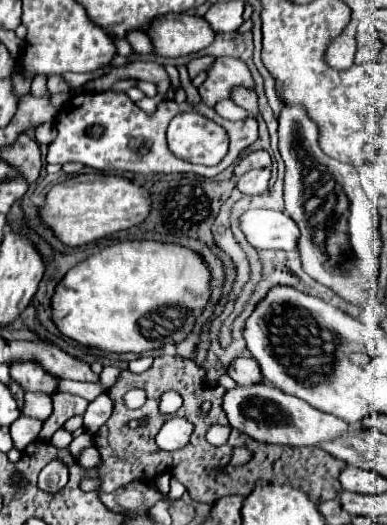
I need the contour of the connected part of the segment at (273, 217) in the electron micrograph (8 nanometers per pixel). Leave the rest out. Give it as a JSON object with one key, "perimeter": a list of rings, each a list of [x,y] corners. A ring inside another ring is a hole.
{"perimeter":[[[251,209],[239,219],[239,227],[255,249],[297,249],[297,223],[283,211],[273,209]]]}

